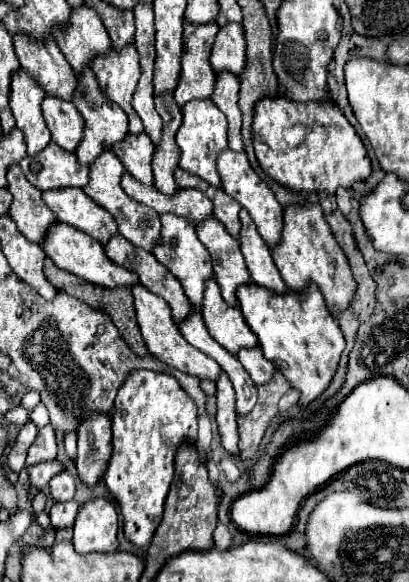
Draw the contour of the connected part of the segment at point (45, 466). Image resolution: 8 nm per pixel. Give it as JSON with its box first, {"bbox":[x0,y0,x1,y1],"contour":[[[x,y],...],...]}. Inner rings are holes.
{"bbox":[26,459,64,491],"contour":[[[56,459],[32,465],[32,467],[26,469],[26,473],[28,473],[28,485],[42,491],[42,489],[46,489],[50,477],[56,475],[56,473],[60,473],[60,471],[64,471],[64,467]]]}

